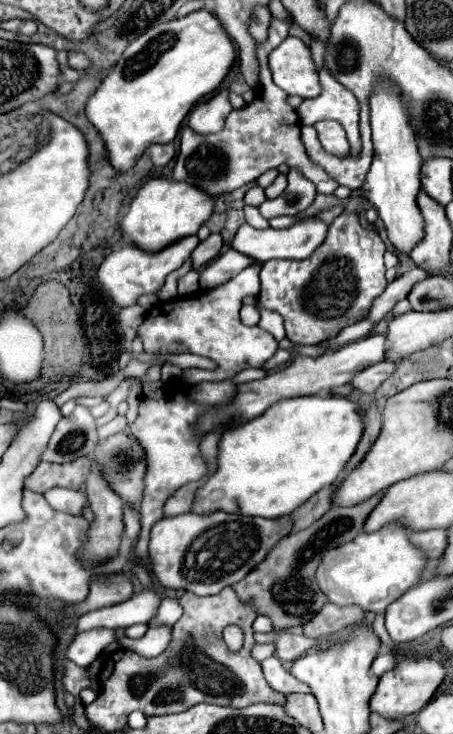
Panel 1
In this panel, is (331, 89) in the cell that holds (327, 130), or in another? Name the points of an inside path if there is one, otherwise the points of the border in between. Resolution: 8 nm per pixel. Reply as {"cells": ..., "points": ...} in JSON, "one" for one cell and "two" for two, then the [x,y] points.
{"cells":"two","points":[[314,126],[316,123],[318,123],[318,121],[323,120],[334,120],[340,123],[340,125],[346,130],[347,138],[350,144],[350,151]]}

